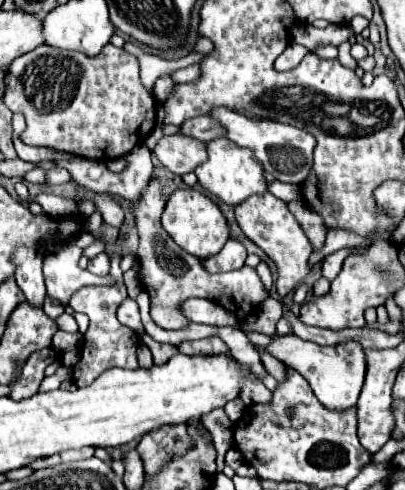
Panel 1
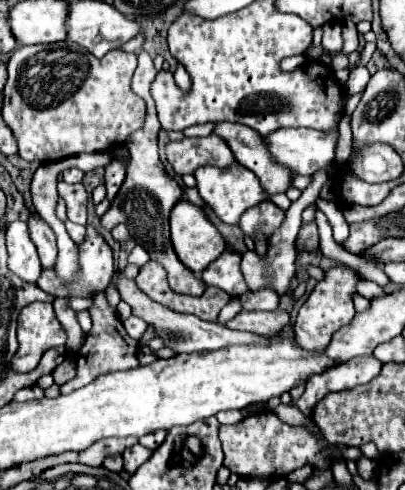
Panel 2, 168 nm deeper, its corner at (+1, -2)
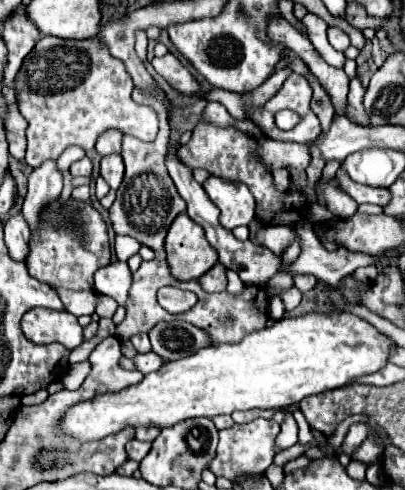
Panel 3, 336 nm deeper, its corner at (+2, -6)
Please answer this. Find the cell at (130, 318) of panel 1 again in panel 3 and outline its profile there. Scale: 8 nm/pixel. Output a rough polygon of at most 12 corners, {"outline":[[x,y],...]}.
{"outline":[[134,334],[130,342],[142,352],[150,352],[148,334]]}

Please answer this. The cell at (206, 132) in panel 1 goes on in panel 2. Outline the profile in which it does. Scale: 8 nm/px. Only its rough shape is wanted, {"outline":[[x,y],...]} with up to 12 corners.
{"outline":[[223,122],[219,134],[267,196],[287,192],[293,172],[267,156],[253,128]]}

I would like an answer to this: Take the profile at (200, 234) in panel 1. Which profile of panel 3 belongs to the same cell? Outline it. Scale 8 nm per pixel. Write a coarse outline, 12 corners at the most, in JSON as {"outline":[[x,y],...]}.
{"outline":[[184,212],[166,236],[178,280],[200,278],[218,262],[202,228]]}

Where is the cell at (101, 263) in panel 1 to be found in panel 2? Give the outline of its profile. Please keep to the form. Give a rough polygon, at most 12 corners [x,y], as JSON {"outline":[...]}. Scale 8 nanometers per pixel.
{"outline":[[87,226],[79,280],[63,284],[43,270],[37,284],[59,296],[89,298],[113,276],[109,244]]}

